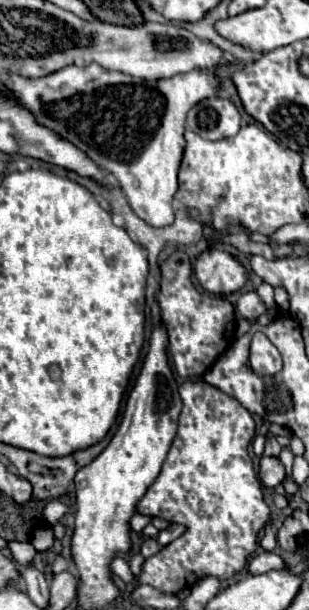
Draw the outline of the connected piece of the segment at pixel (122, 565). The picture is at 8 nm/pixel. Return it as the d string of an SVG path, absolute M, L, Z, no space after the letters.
M114 557L112 563L110 563L110 569L112 569L112 573L118 575L122 581L126 581L126 583L132 583L132 581L134 581L134 575L130 573L130 569L128 569L128 561L126 561L126 559L122 559L122 557Z

